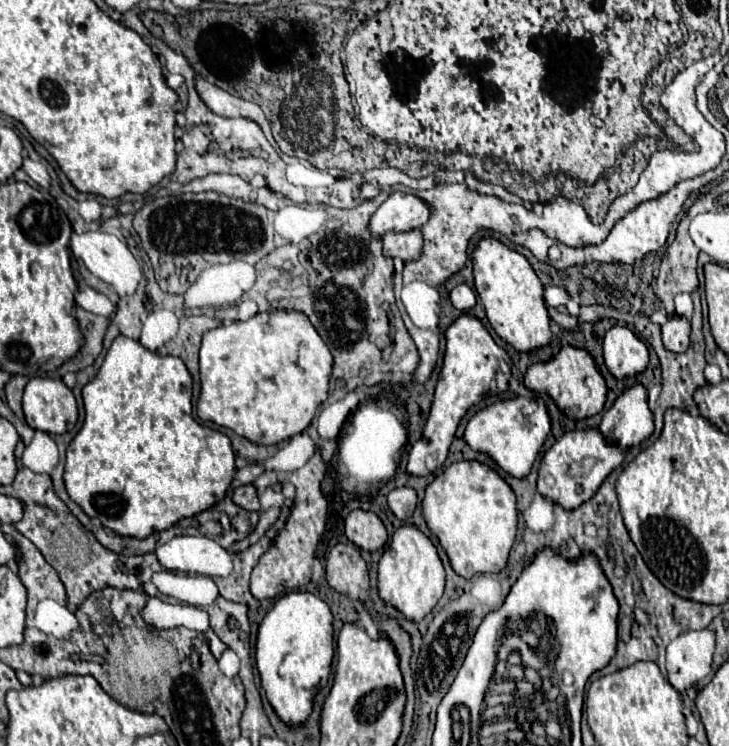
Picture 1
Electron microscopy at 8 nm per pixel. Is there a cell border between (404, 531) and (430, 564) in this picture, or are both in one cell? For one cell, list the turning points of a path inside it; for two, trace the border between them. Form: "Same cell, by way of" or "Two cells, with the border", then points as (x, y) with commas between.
Same cell, by way of (416, 538)

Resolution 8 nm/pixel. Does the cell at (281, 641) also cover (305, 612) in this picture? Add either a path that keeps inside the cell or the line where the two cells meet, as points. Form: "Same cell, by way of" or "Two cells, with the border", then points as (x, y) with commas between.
Same cell, by way of (295, 629)

